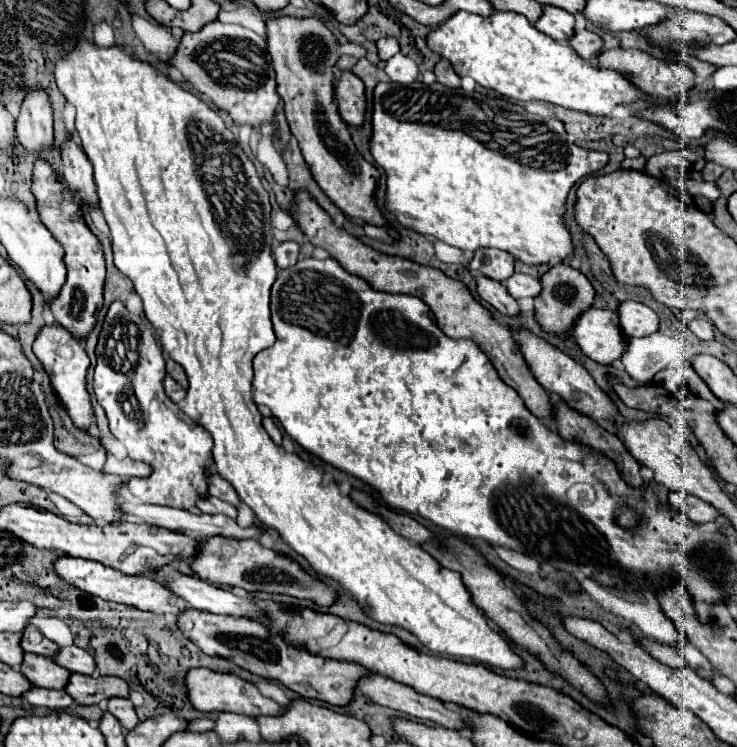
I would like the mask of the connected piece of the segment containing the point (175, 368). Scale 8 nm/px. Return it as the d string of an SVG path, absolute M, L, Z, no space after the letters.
M167 359L167 373L169 373L183 389L187 389L187 375L185 375L185 369L183 369L179 363L175 363L173 359Z

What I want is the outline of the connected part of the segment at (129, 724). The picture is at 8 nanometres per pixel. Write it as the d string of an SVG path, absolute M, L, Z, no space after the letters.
M119 697L109 699L107 707L109 707L109 713L111 713L113 717L117 717L119 723L121 723L127 731L131 731L131 729L139 723L137 713L135 713L135 707L133 707L133 703L131 703L129 699L119 699Z

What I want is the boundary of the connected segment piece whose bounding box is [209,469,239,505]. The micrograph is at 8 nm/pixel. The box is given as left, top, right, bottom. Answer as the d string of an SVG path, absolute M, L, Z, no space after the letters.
M215 469L209 471L209 477L211 477L211 481L209 481L209 495L219 497L219 499L225 499L225 501L229 501L233 505L239 505L239 495L237 495L237 491L233 489L233 485L229 481L221 479L215 473Z

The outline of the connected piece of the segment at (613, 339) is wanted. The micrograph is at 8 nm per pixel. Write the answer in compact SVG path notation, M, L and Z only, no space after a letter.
M591 307L577 319L571 333L581 351L601 365L611 365L625 351L625 335L615 311Z

